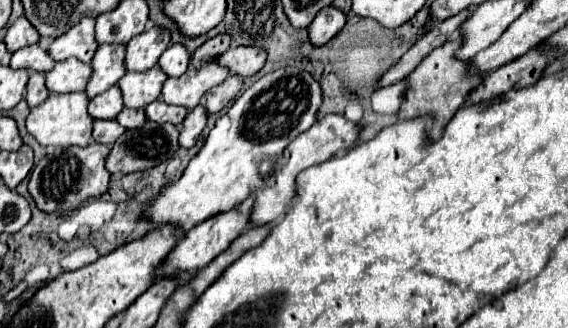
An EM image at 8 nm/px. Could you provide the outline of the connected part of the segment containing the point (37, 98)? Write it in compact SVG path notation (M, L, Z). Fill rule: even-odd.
M32 72L28 78L28 84L26 84L26 96L24 96L26 104L30 108L34 108L34 106L42 104L46 98L48 98L48 90L44 86L44 74Z

